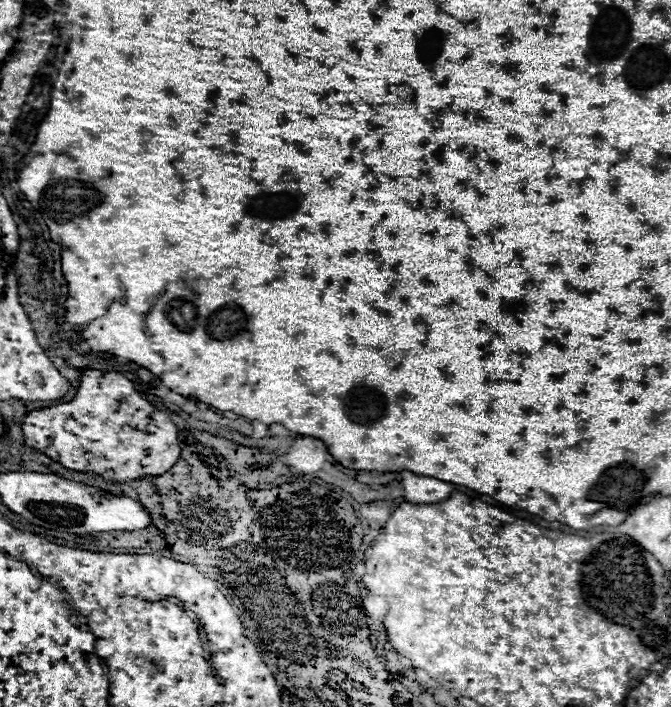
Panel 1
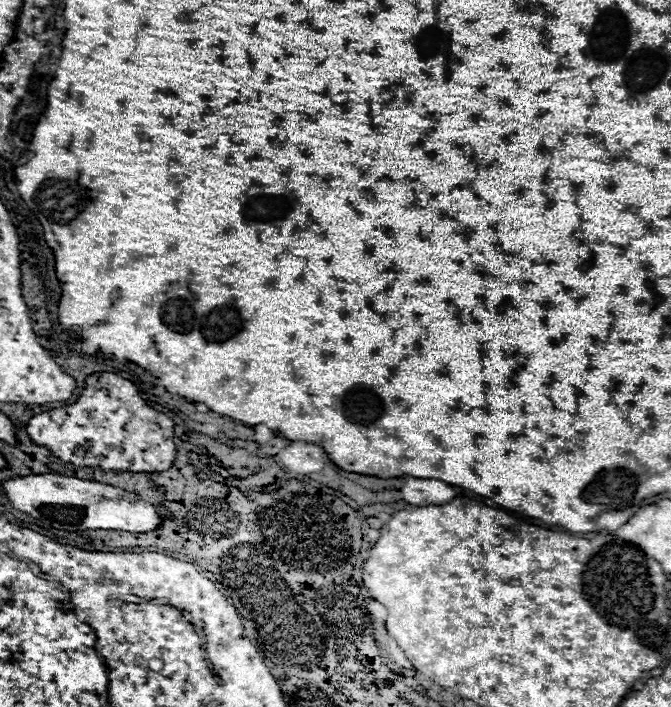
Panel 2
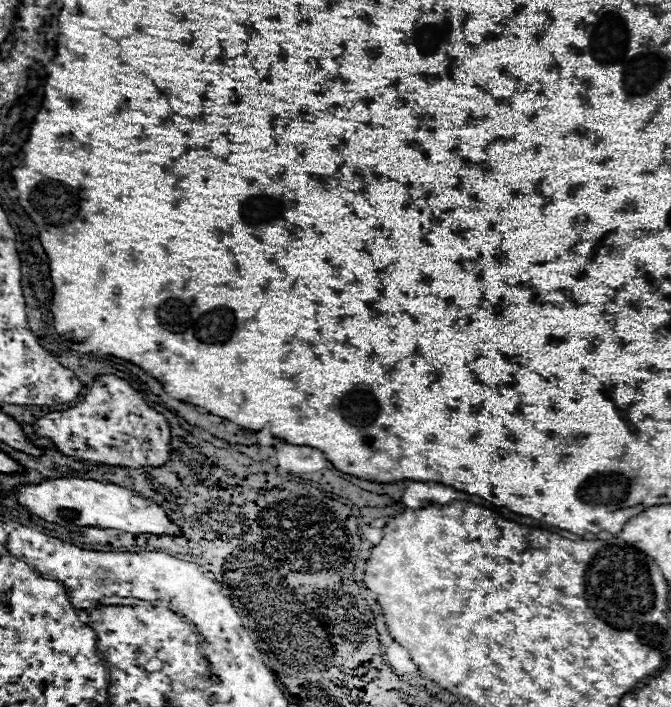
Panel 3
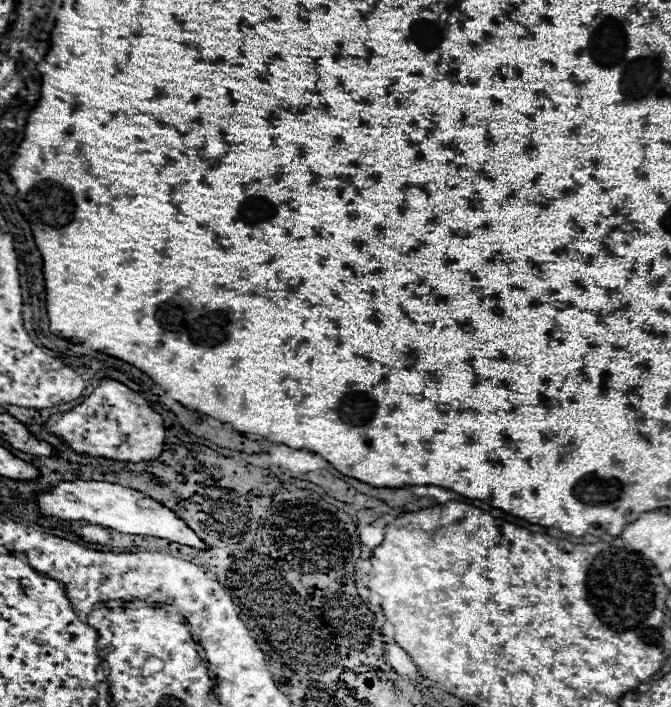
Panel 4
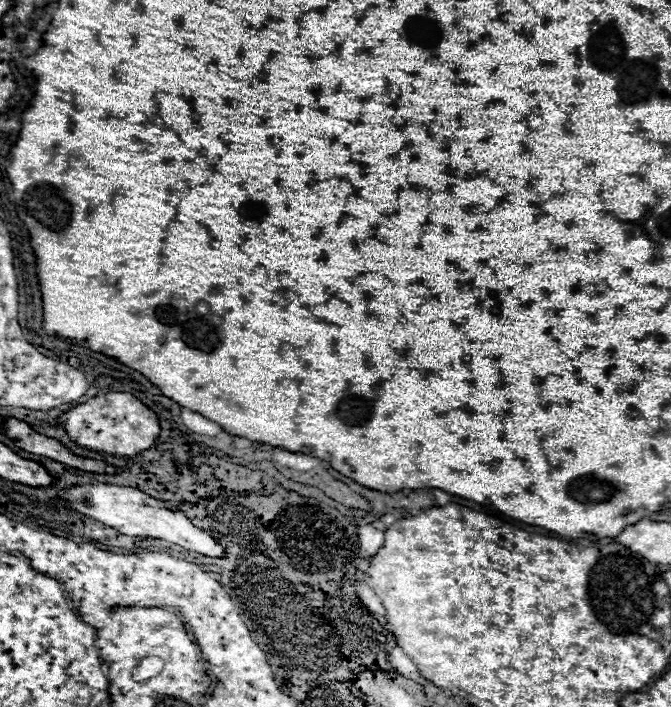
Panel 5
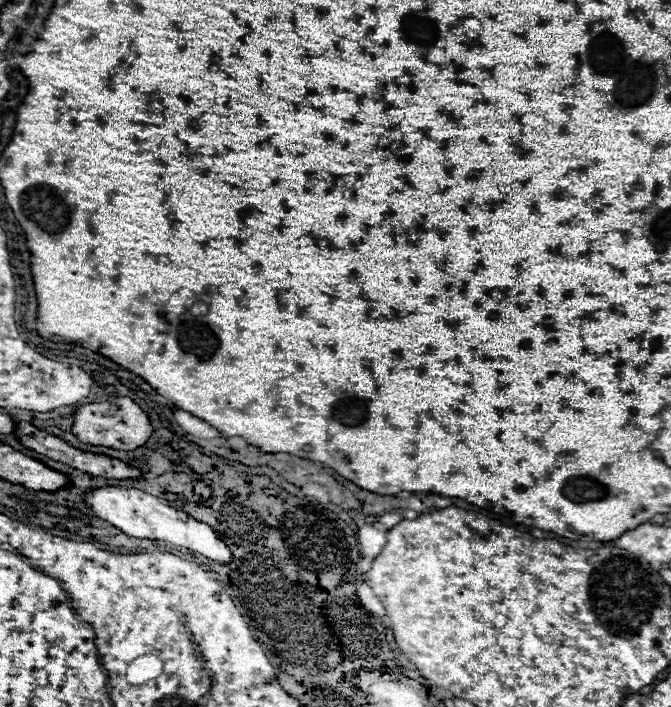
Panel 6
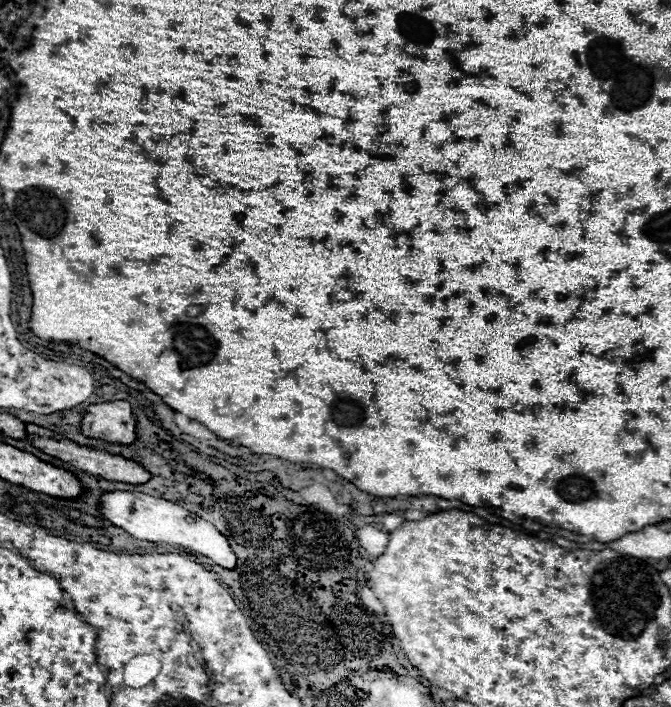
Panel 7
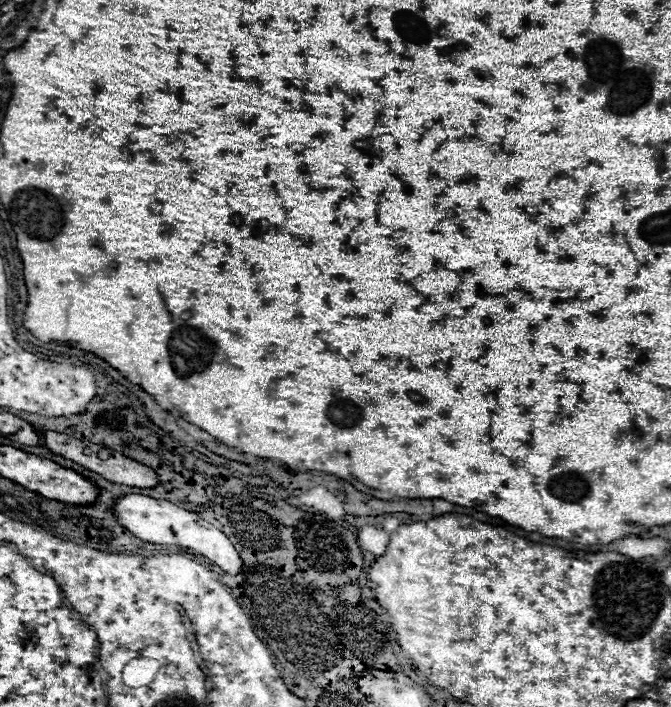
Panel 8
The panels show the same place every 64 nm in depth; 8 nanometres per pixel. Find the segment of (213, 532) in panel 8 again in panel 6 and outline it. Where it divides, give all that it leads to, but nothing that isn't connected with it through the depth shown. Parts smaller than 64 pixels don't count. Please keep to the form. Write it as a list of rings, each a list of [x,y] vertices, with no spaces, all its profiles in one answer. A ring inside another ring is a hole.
[[[120,486],[94,488],[94,490],[84,494],[84,500],[86,500],[86,506],[90,508],[90,512],[96,518],[106,520],[110,526],[122,530],[128,536],[162,540],[162,542],[198,552],[198,554],[202,554],[206,558],[212,558],[216,562],[232,562],[232,552],[216,536],[216,532],[210,526],[194,520],[192,516],[188,516],[180,508],[172,508],[166,500],[154,498],[154,496],[150,496],[146,492],[140,492],[140,490],[134,490],[134,488],[120,488]]]

